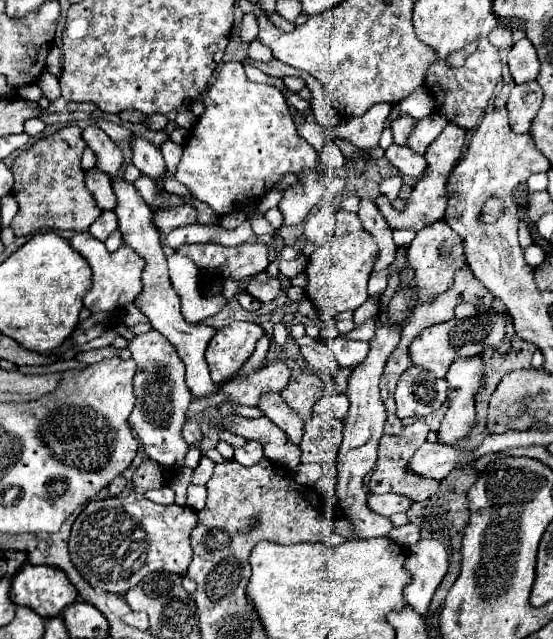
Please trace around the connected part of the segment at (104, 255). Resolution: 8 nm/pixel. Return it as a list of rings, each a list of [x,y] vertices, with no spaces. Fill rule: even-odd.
[[[90,232],[76,234],[70,240],[70,246],[88,260],[88,264],[92,268],[92,276],[94,276],[92,278],[92,290],[84,296],[84,306],[92,314],[100,314],[100,312],[108,314],[108,318],[104,322],[98,322],[106,330],[118,326],[120,318],[116,318],[116,316],[122,314],[124,304],[132,302],[132,298],[136,298],[136,294],[140,292],[140,270],[144,266],[144,260],[134,250],[130,250],[130,246],[124,246],[124,244],[116,252],[108,252],[104,242],[96,240]]]

